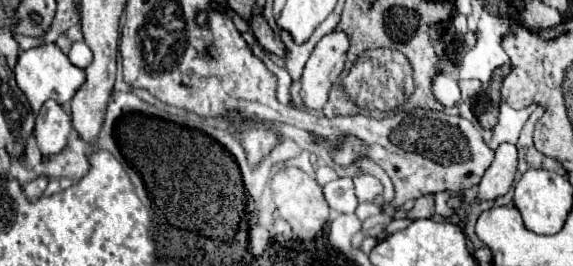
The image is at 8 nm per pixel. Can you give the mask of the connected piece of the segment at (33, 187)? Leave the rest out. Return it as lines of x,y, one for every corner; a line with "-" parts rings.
38,177
38,179
30,181
30,183
24,187
24,195
28,197
28,201
36,201
36,199
40,199
40,195
44,193
46,185
48,185
48,181
46,181
44,177

